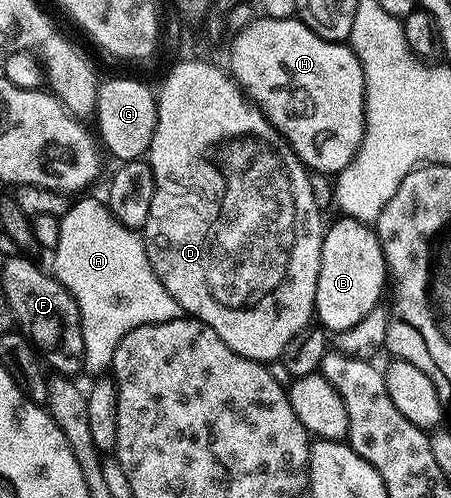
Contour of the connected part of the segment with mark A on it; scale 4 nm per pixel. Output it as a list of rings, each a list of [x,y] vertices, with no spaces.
[[[90,195],[77,198],[63,217],[59,218],[60,236],[57,247],[52,251],[52,273],[72,295],[80,311],[85,353],[82,357],[82,369],[84,373],[88,372],[95,377],[103,374],[113,364],[115,349],[128,331],[135,330],[138,326],[170,322],[183,316],[183,311],[152,271],[145,238],[137,230],[124,227],[116,220],[101,198],[86,196]]]

